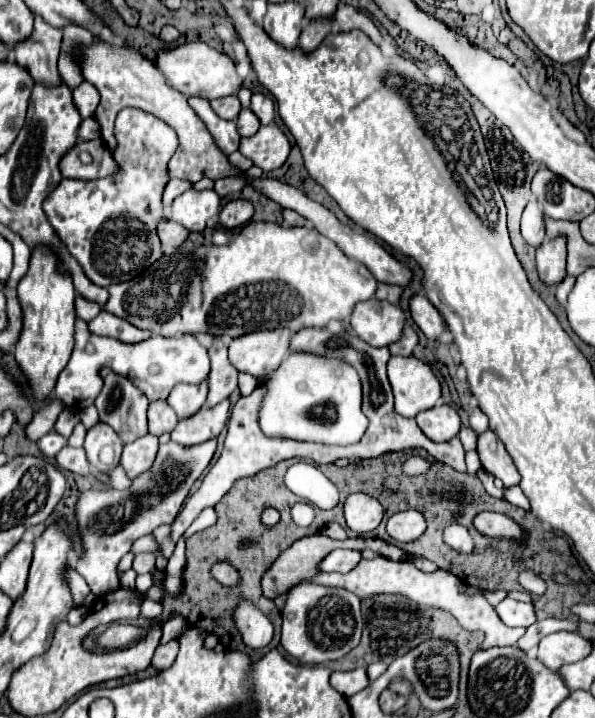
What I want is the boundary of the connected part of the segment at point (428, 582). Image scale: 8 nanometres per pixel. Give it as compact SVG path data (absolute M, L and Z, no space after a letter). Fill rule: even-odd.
M376 556L372 560L360 560L358 566L354 570L350 570L348 574L340 574L340 572L318 574L314 578L314 582L322 582L324 586L346 588L346 590L354 592L358 598L370 598L374 594L388 592L388 594L408 596L416 604L444 608L444 610L452 612L466 630L482 630L484 636L486 636L484 638L484 648L490 648L490 646L512 646L524 634L524 628L522 627L508 628L494 614L494 608L488 604L488 600L482 594L474 594L474 596L460 594L458 592L460 580L452 572L444 572L444 570L438 570L434 574L424 574L418 568L414 568L410 562L394 562L394 560L388 560L384 556Z

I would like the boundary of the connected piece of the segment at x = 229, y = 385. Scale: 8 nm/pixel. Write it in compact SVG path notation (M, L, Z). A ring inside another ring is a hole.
M214 336L212 344L208 348L210 354L210 362L212 362L212 370L210 370L210 392L208 392L208 400L206 406L214 406L216 402L222 402L224 398L228 398L234 388L238 388L238 380L236 380L236 368L230 364L228 360L228 348L222 342L222 336Z

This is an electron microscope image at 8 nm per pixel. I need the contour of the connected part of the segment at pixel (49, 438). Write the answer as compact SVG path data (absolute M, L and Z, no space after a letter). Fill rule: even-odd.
M50 432L50 434L46 434L46 436L42 436L42 438L38 440L40 452L42 452L44 456L48 456L48 458L54 458L64 444L66 444L66 438L60 436L58 432Z

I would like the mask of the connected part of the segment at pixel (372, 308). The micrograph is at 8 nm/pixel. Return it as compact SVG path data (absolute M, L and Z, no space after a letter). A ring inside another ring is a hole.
M370 298L366 302L356 304L350 322L354 332L364 342L368 342L374 348L382 348L390 346L402 336L406 316L400 306Z

